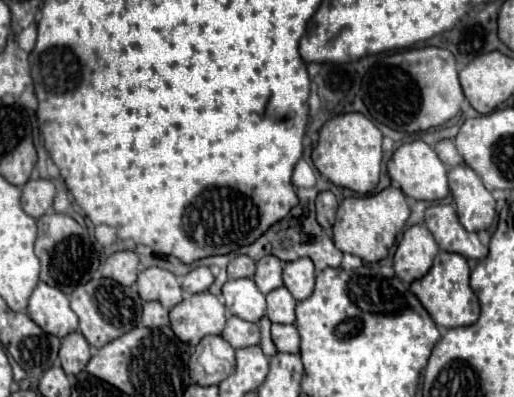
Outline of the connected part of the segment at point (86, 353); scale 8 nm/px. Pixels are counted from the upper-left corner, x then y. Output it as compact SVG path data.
M72 332L66 338L62 338L60 362L68 376L82 372L86 368L88 360L90 360L90 346L80 332Z

